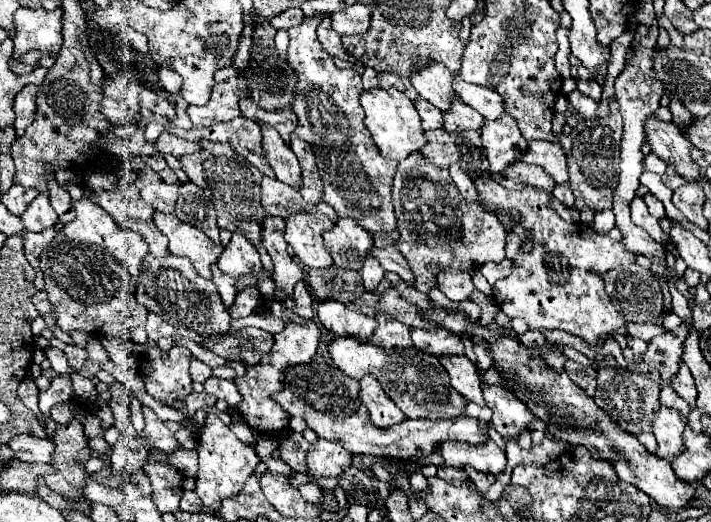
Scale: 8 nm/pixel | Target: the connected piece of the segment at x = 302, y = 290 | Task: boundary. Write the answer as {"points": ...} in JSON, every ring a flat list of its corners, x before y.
{"points":[[304,281,296,283,296,287,292,291,292,299,296,301,296,305,306,305,306,307,310,307,312,301,314,301,312,295,310,295,310,291,308,291,308,285]]}

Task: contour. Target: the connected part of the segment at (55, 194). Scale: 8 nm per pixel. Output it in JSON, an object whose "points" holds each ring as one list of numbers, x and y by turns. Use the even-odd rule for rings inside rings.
{"points":[[48,175,50,179,46,181,48,183,48,197,50,197,50,203,52,207,56,209,58,217,60,217,60,223,70,223,74,219,74,211,72,211,72,199,70,195,66,193,66,189,62,189,58,185,58,181,54,179,54,175]]}

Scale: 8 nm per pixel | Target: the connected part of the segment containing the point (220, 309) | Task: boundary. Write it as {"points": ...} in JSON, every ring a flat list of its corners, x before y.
{"points":[[168,253,166,257,146,255,142,261,142,271,138,279,136,299,148,311,160,315,166,323,174,327,186,327,198,333,228,333,230,315,222,305,216,285,210,279,204,279,196,273,192,263,184,257]]}

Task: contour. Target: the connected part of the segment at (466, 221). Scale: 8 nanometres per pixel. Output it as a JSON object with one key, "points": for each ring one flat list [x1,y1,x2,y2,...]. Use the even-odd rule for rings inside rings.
{"points":[[412,153,398,163,392,199,398,219,396,229,400,233,396,249,406,255,406,261,416,275,418,291,428,293,436,287,436,275,442,269,474,269,505,258,507,233,498,217,486,211,482,201,468,203,462,199,456,185,450,185,448,171,428,163,424,155]]}

